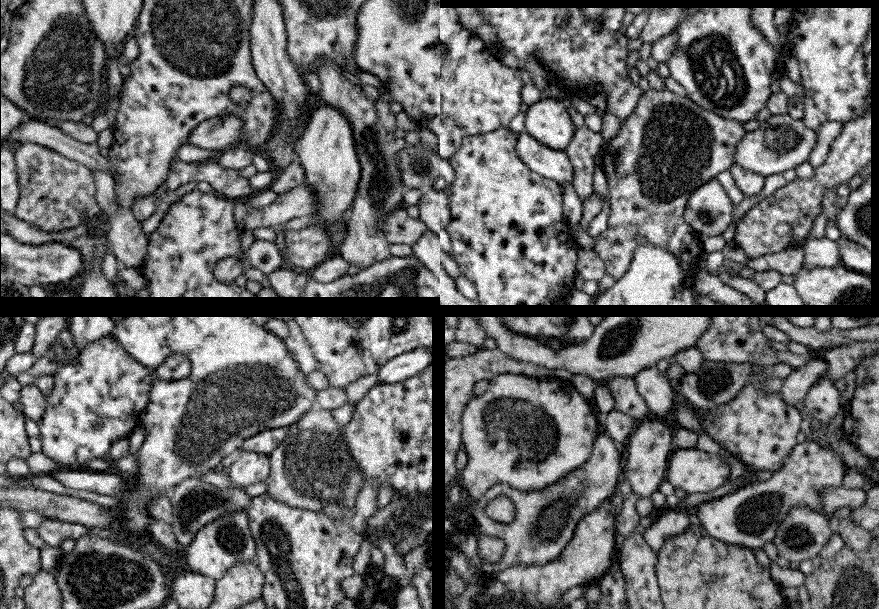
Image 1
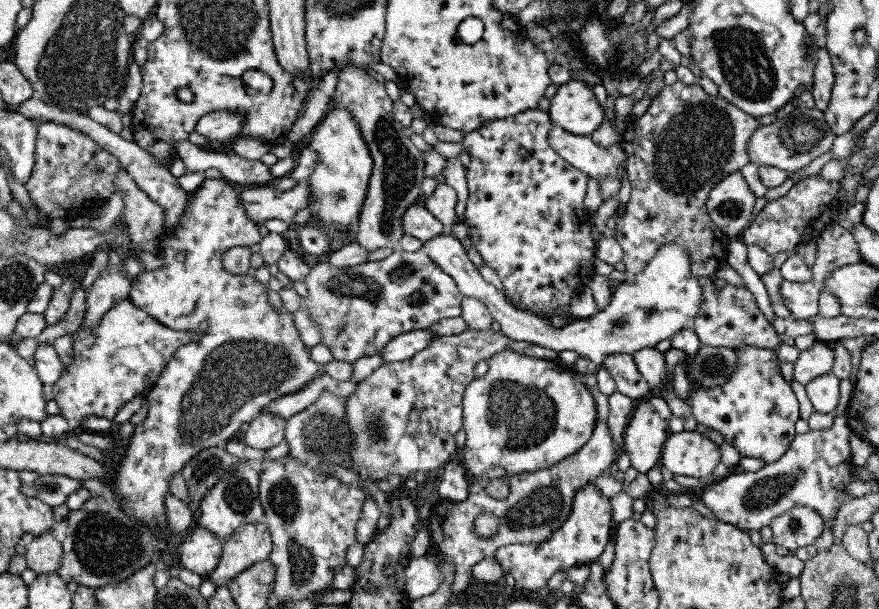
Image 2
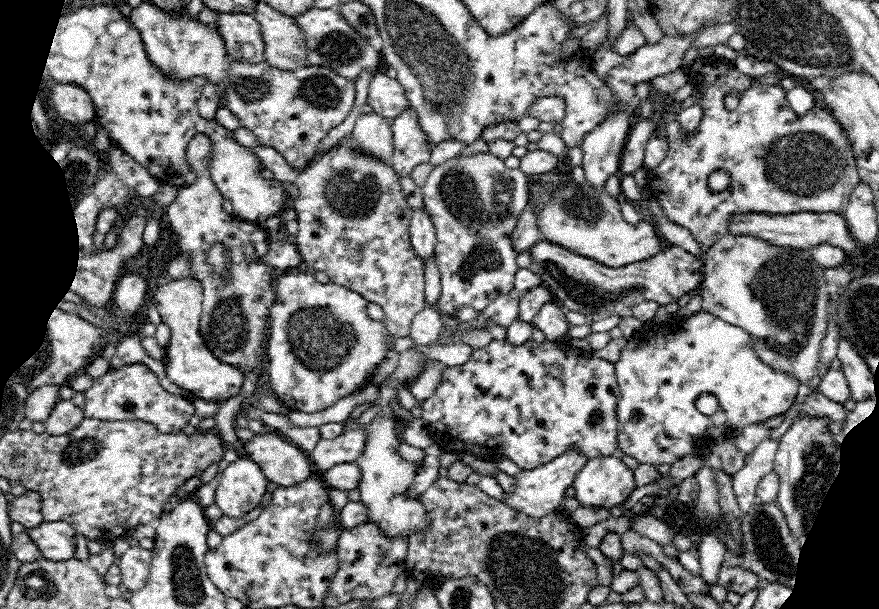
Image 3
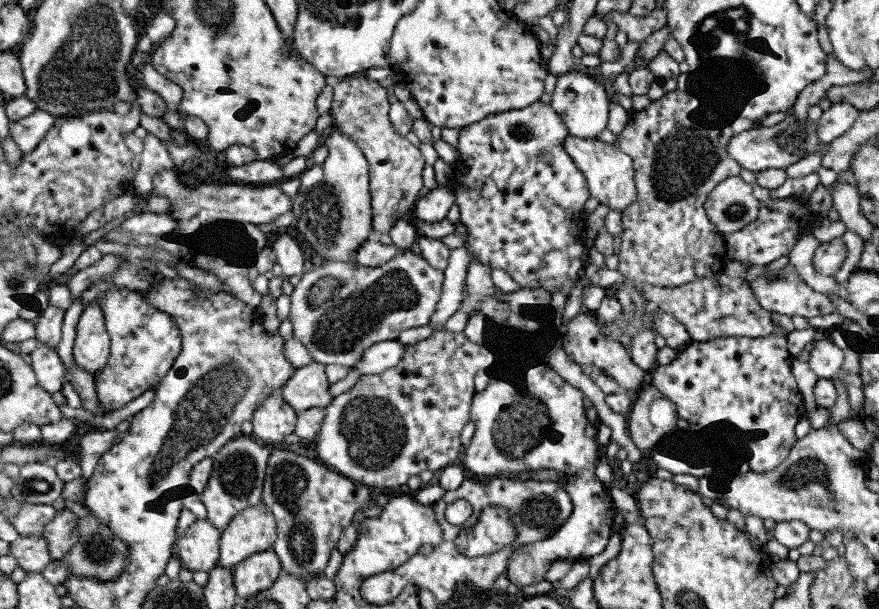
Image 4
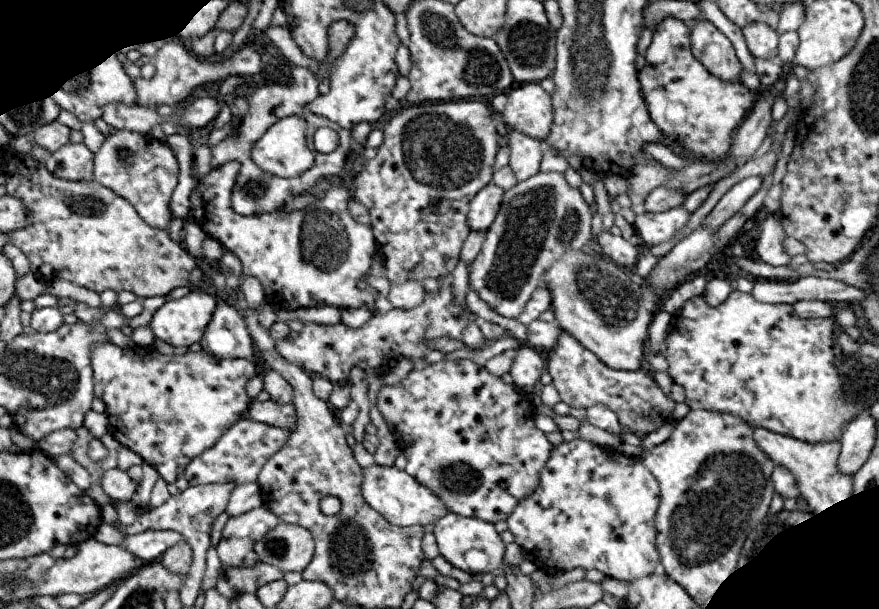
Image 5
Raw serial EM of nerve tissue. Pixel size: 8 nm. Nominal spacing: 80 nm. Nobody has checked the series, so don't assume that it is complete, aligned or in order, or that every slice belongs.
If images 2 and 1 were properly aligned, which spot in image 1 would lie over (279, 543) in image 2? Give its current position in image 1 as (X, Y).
(272, 575)

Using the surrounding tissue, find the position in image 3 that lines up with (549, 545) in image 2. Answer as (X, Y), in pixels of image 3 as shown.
(192, 329)

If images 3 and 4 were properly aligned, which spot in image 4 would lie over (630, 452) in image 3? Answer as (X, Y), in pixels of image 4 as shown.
(542, 90)

